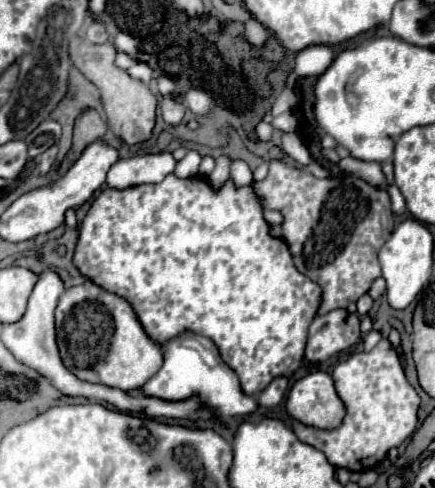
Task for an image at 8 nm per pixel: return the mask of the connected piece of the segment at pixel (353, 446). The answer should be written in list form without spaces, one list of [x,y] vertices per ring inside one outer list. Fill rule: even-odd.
[[[381,339],[369,353],[361,351],[361,353],[349,355],[347,361],[341,361],[333,369],[331,377],[333,377],[333,383],[335,383],[335,391],[337,391],[339,399],[343,401],[343,405],[345,405],[345,419],[341,421],[341,425],[337,429],[315,429],[315,427],[303,425],[299,421],[293,421],[291,429],[299,437],[299,441],[303,441],[307,445],[313,445],[315,449],[323,451],[331,465],[345,467],[349,471],[369,471],[369,469],[373,469],[387,455],[387,451],[391,447],[399,447],[417,429],[419,395],[407,383],[403,365],[399,361],[399,355],[391,347],[389,339]]]

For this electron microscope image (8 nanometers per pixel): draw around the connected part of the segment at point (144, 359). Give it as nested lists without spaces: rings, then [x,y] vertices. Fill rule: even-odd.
[[[85,283],[69,287],[61,295],[55,309],[61,359],[67,369],[71,369],[83,381],[109,385],[123,391],[139,389],[149,377],[153,377],[161,369],[161,345],[145,333],[137,317],[109,317],[109,311],[101,303],[101,299],[97,299],[99,293],[101,287]],[[89,305],[91,309],[95,309],[95,317],[87,315]]]

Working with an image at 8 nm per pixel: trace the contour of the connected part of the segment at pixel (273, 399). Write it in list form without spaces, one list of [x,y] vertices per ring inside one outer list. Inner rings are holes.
[[[275,377],[259,395],[259,405],[263,407],[273,407],[273,405],[279,405],[281,399],[285,397],[285,391],[289,387],[289,381],[287,377]]]

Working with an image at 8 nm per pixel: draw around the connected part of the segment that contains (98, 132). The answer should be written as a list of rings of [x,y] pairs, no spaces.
[[[85,109],[85,111],[77,117],[75,133],[73,133],[73,147],[71,147],[71,151],[67,153],[67,157],[63,159],[63,163],[61,163],[61,167],[59,167],[59,173],[63,175],[63,173],[81,157],[81,153],[85,151],[87,145],[91,145],[93,141],[103,139],[105,131],[107,131],[107,125],[105,125],[105,121],[101,119],[101,115],[99,115],[95,109]]]

